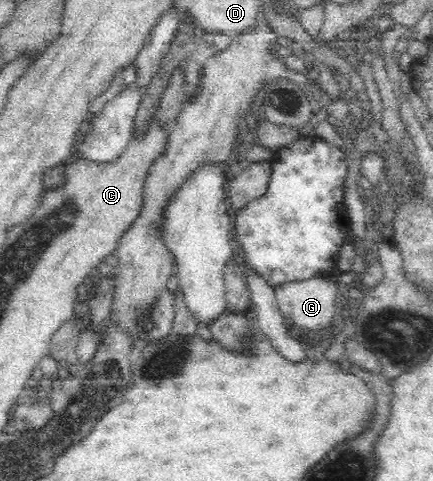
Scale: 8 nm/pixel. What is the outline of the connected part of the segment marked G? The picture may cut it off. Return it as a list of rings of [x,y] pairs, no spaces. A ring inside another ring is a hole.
[[[321,278],[307,279],[301,282],[285,282],[276,292],[278,309],[291,324],[309,332],[327,331],[333,329],[333,315],[336,303],[343,296],[343,290],[332,280]]]

